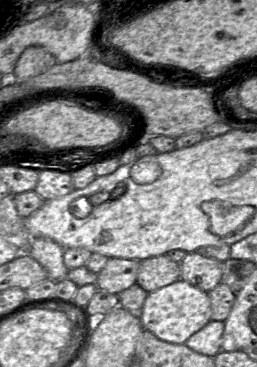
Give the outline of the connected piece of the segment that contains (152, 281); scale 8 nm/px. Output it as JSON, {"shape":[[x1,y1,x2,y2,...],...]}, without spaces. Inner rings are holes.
{"shape":[[160,255,140,261,136,283,150,293,179,279,180,263]]}

